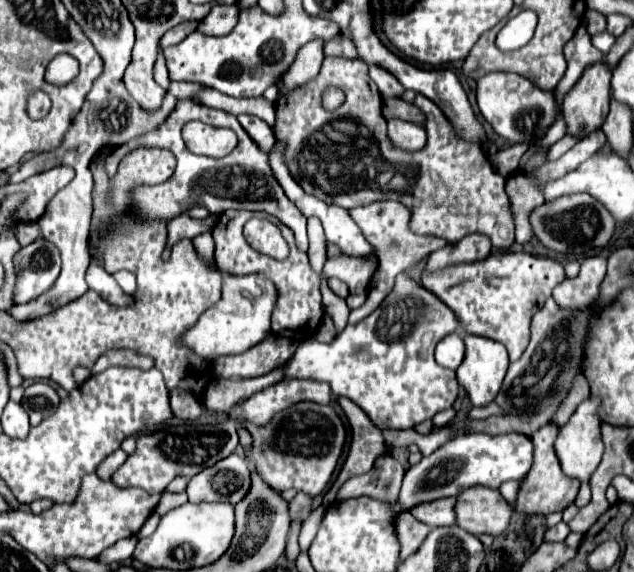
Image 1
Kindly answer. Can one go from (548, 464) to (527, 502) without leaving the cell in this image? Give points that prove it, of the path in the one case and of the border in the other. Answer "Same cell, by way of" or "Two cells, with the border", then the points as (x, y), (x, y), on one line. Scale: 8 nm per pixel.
Same cell, by way of (541, 484)

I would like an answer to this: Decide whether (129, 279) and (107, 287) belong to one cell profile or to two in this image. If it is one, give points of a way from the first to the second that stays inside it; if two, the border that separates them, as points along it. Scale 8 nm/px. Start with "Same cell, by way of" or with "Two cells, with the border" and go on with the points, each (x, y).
Two cells, with the border (112, 272), (113, 278), (115, 278), (117, 284), (119, 284), (122, 290), (126, 294), (132, 295)

